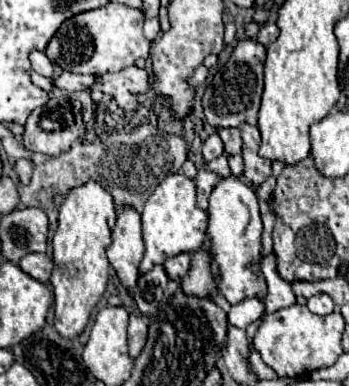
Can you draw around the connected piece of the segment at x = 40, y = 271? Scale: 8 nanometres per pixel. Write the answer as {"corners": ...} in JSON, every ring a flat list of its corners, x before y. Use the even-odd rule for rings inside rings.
{"corners":[[27,254,25,258,21,258,19,268,23,272,27,272,29,276,33,276,35,280,47,284,49,276,51,276,51,270,53,270,53,262,47,254]]}

